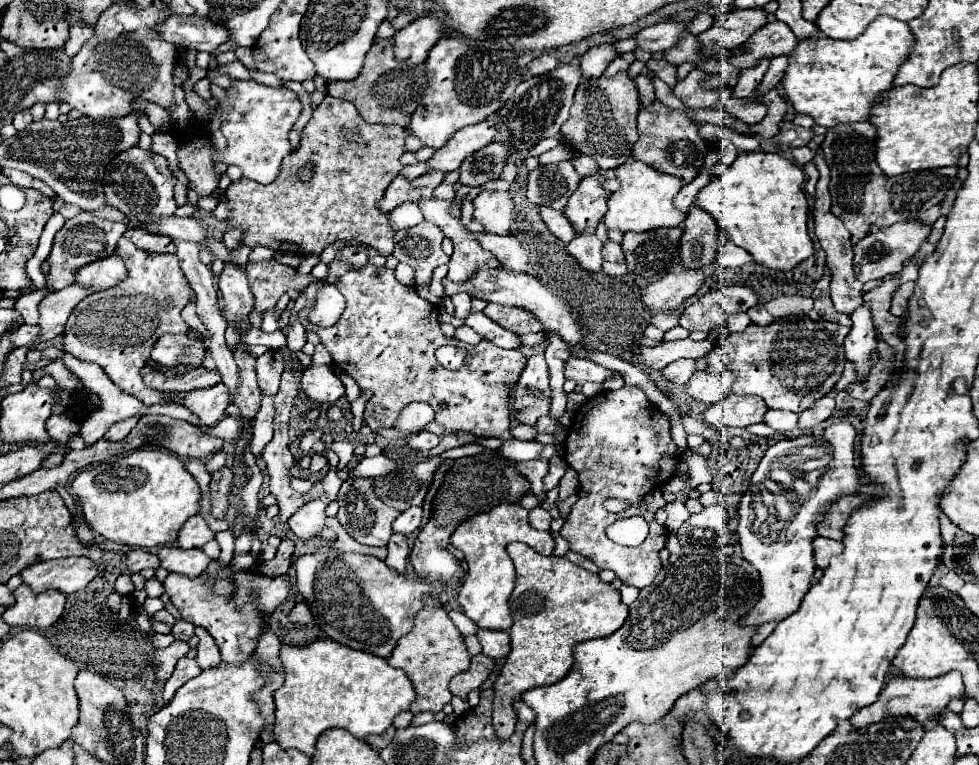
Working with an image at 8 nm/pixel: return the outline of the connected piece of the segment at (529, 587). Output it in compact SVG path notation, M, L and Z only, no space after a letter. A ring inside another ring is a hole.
M511 542L507 552L513 560L517 578L509 598L509 608L515 620L509 630L511 654L493 686L493 728L499 740L509 740L515 730L515 698L521 698L521 694L531 688L559 682L573 664L575 644L611 636L623 626L629 614L629 608L621 602L619 590L601 582L597 574L571 564L567 558L541 556L523 542Z

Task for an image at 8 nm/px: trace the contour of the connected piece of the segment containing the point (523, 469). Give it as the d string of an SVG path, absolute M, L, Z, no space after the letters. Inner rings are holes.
M529 460L529 462L515 462L515 470L519 470L519 474L523 474L529 482L531 482L531 492L537 498L543 498L545 490L543 490L543 476L547 474L549 462L547 460Z

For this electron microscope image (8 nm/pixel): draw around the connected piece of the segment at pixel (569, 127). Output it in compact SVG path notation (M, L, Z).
M619 72L613 78L593 78L583 80L579 84L579 90L575 92L575 100L571 106L571 118L563 124L563 142L581 152L591 156L599 168L617 168L621 166L633 150L633 144L637 142L637 114L639 114L641 102L637 94L635 82L627 76L627 72Z

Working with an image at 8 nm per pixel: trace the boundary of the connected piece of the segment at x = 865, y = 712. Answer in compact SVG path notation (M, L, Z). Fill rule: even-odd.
M951 672L951 674L945 674L945 676L939 676L939 678L931 678L931 680L925 680L925 678L907 678L907 676L895 676L895 678L889 678L885 688L881 690L879 694L879 700L875 702L875 706L867 706L863 710L859 710L859 714L851 716L849 722L855 730L861 730L861 728L867 728L871 724L877 724L877 722L885 722L885 718L893 716L909 716L921 724L927 724L931 720L937 718L937 712L947 708L947 702L951 698L963 698L963 678L959 672Z

